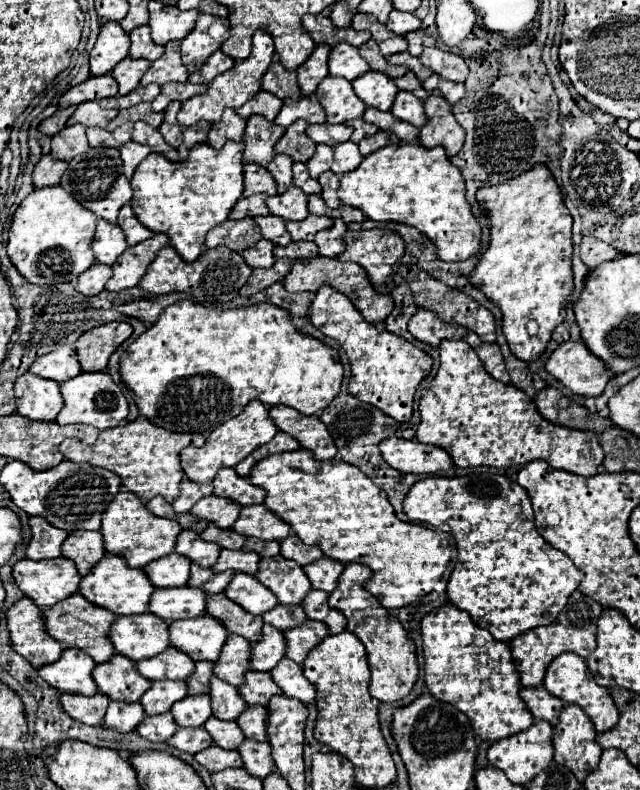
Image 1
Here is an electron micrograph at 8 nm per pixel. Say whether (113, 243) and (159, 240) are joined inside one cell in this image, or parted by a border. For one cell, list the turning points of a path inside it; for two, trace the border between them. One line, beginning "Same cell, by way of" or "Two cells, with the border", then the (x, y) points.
Two cells, with the border (112, 266), (122, 256), (122, 253), (124, 253), (124, 251), (129, 246)

